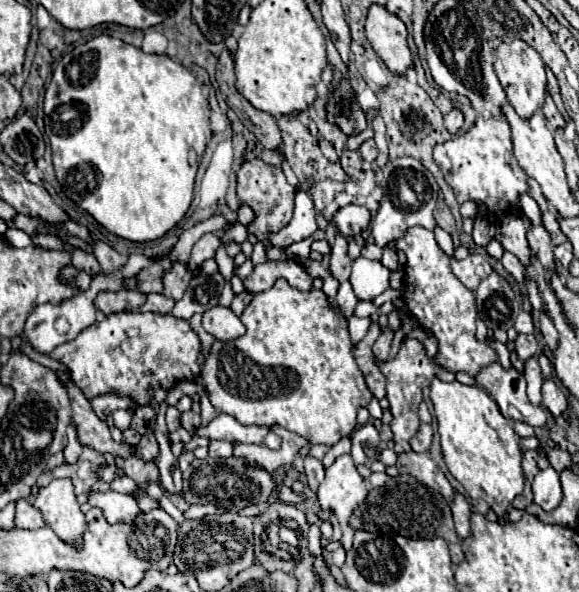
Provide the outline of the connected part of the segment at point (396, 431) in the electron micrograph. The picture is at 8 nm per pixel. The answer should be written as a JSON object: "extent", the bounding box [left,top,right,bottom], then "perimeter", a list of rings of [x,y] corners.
{"extent":[377,339,455,455],"perimeter":[[[405,339],[401,343],[399,353],[389,359],[389,361],[377,361],[381,373],[387,377],[387,399],[391,405],[391,431],[393,431],[393,451],[397,455],[411,451],[409,441],[417,435],[419,431],[419,417],[417,417],[417,407],[423,401],[423,388],[429,385],[435,378],[439,377],[444,382],[452,382],[455,380],[455,374],[435,365],[423,351],[423,345],[417,339]]]}

